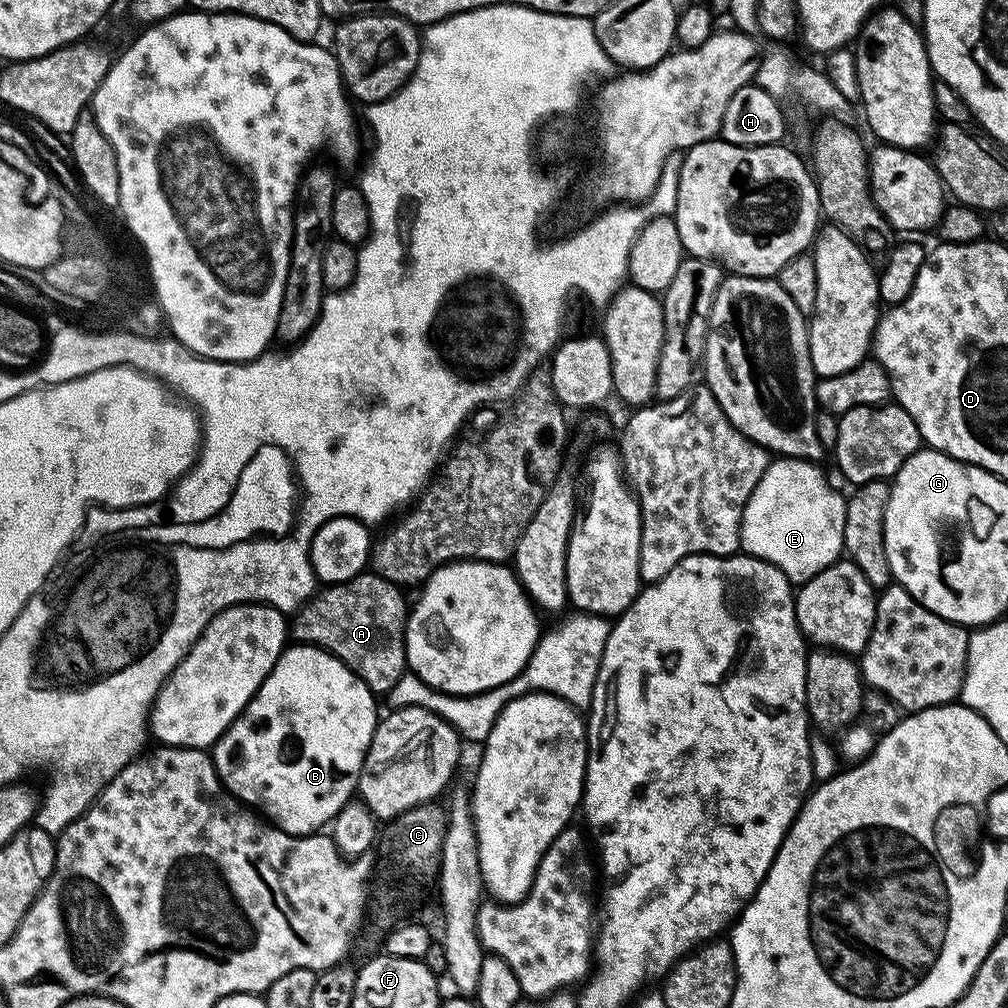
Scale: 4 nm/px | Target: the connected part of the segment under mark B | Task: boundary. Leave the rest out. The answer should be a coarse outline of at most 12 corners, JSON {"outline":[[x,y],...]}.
{"outline":[[285,647],[210,755],[292,836],[357,791],[377,697]]}

